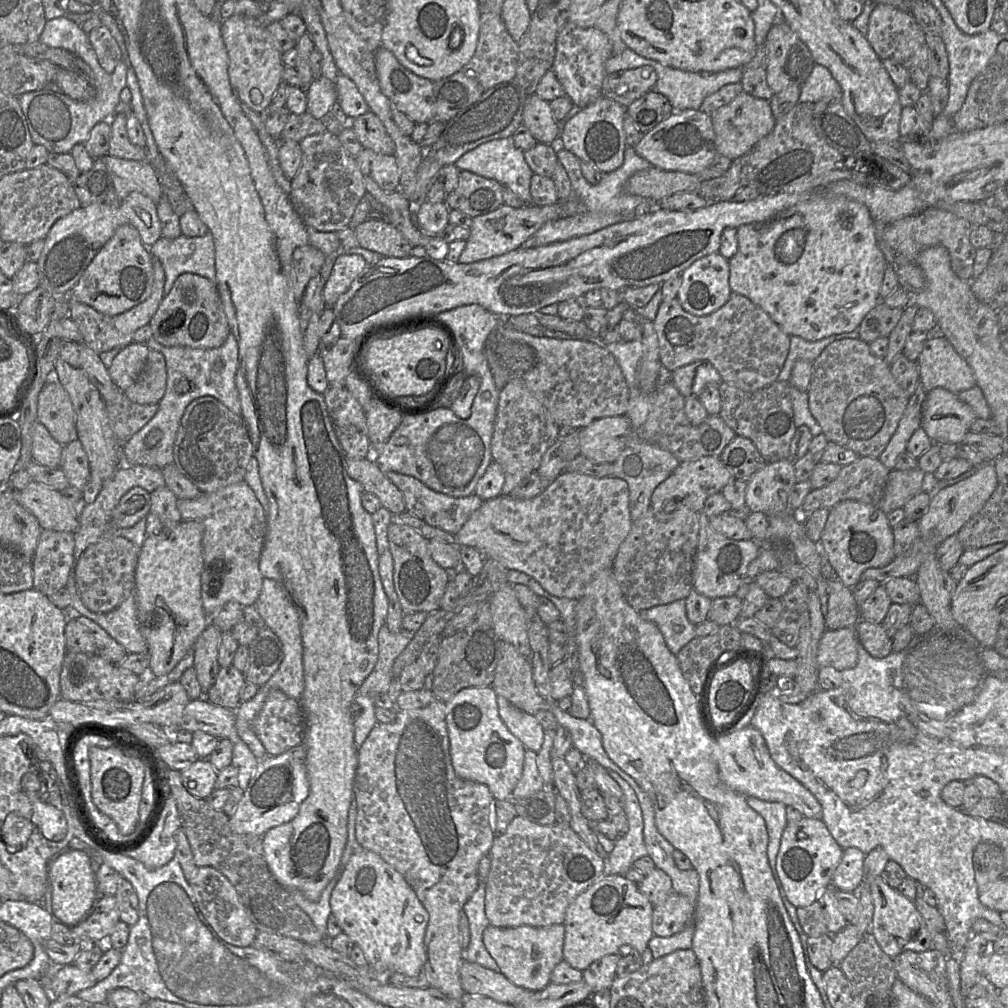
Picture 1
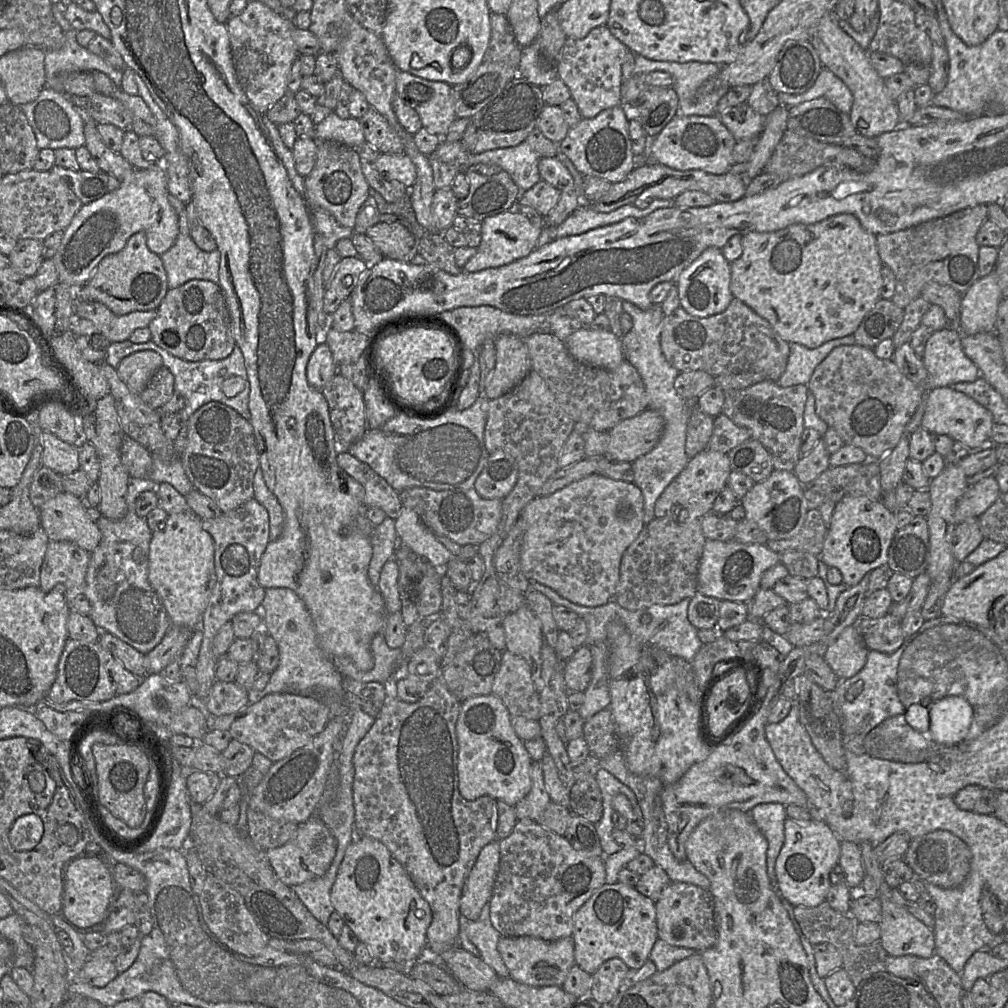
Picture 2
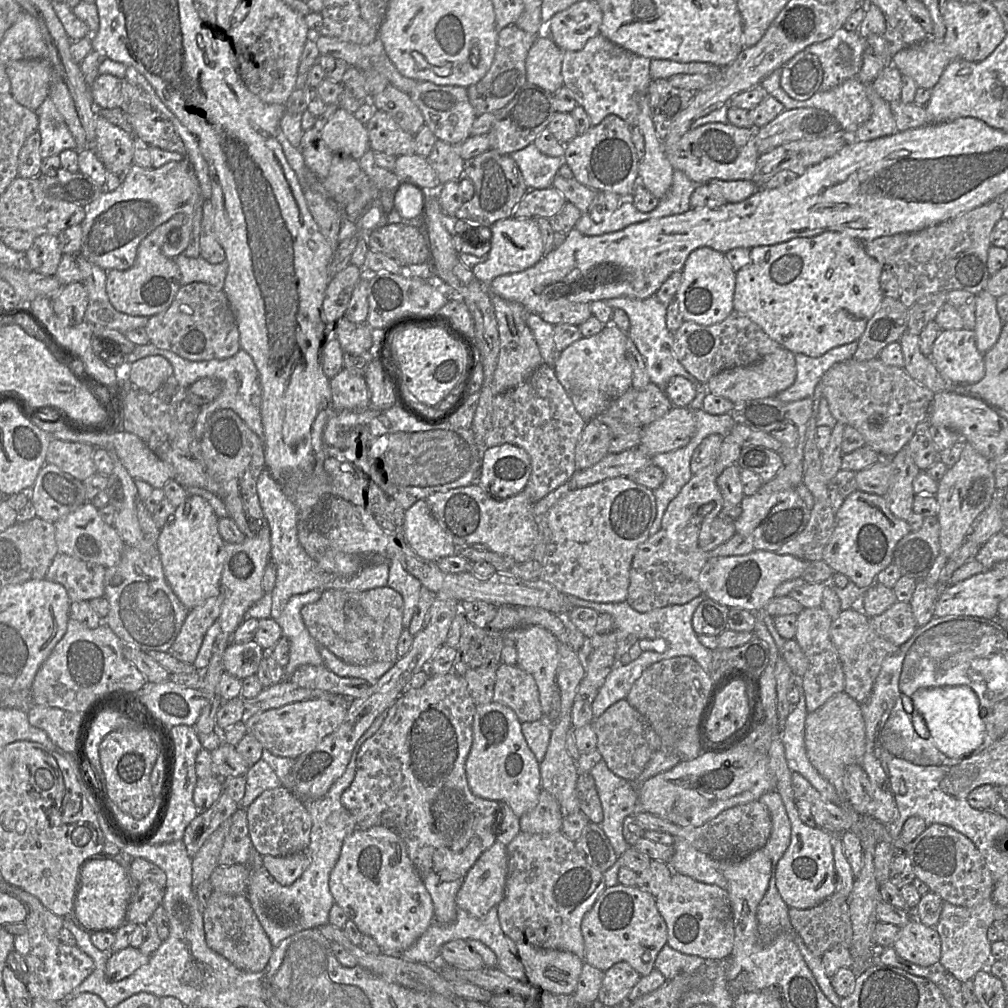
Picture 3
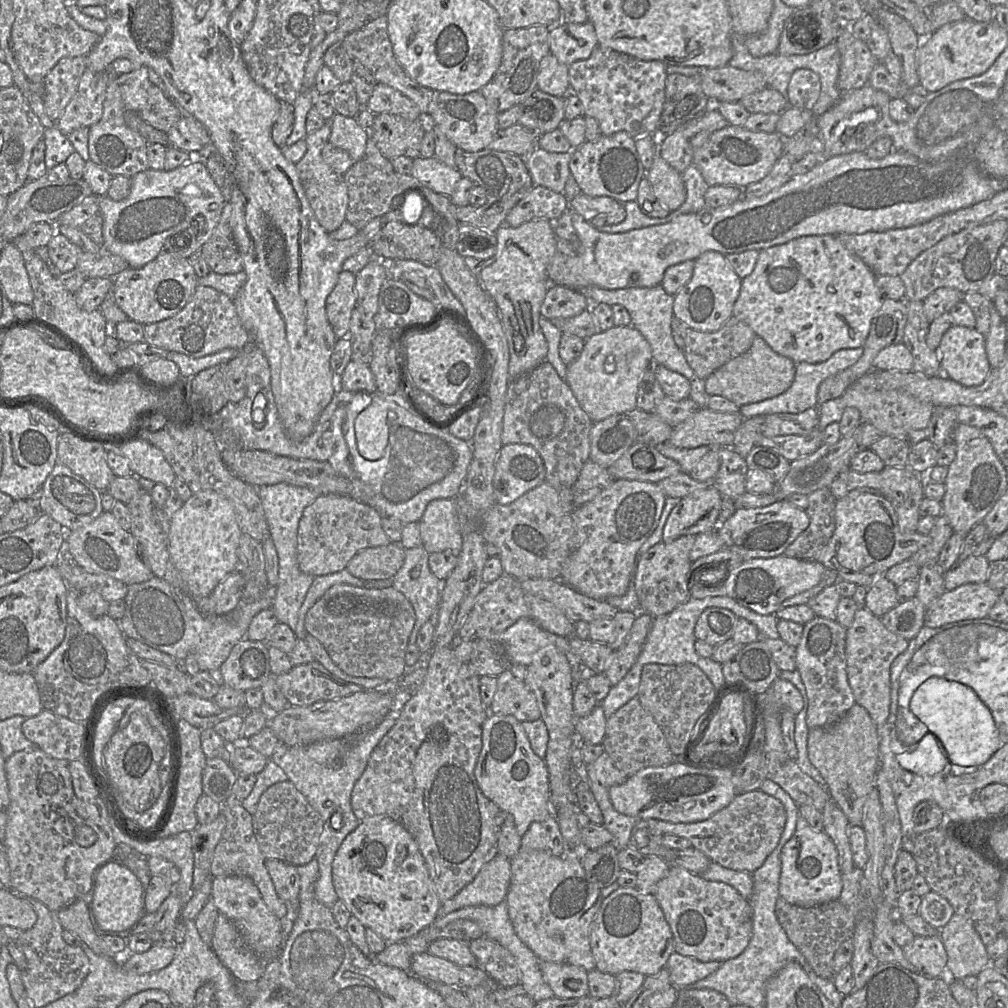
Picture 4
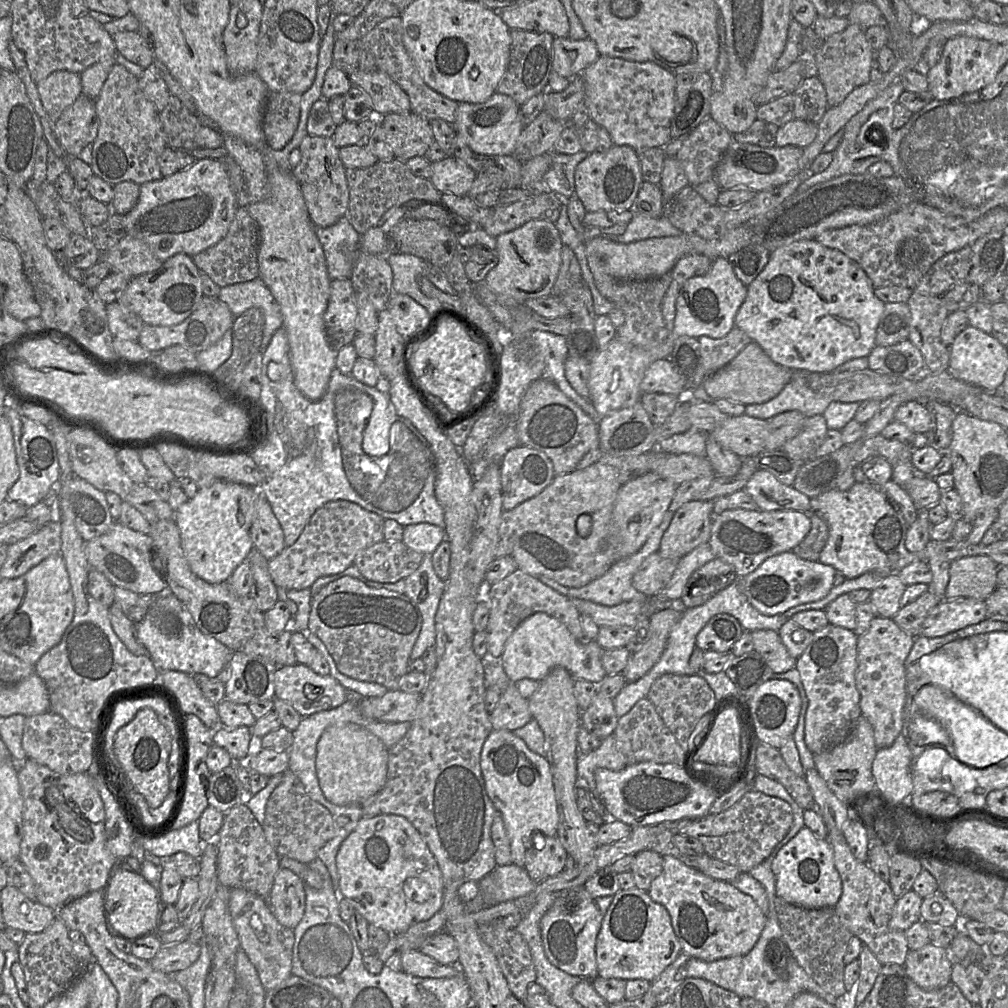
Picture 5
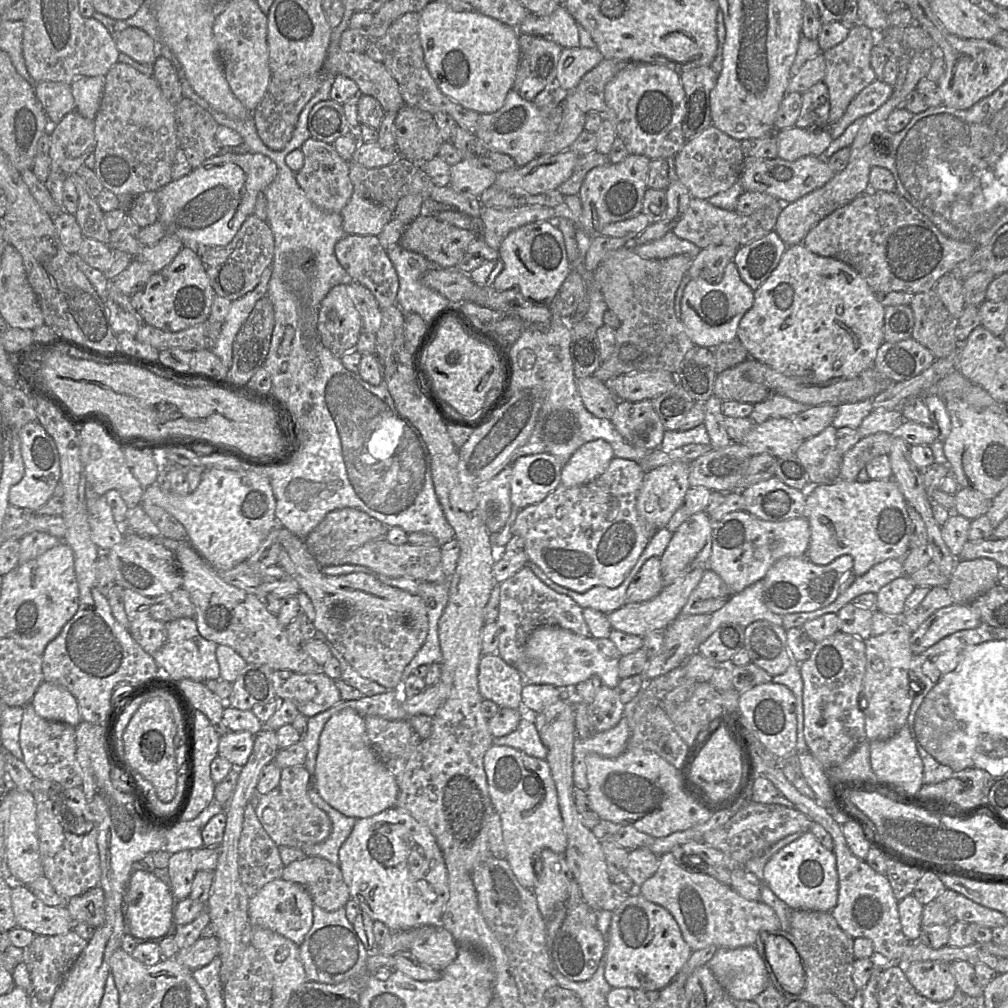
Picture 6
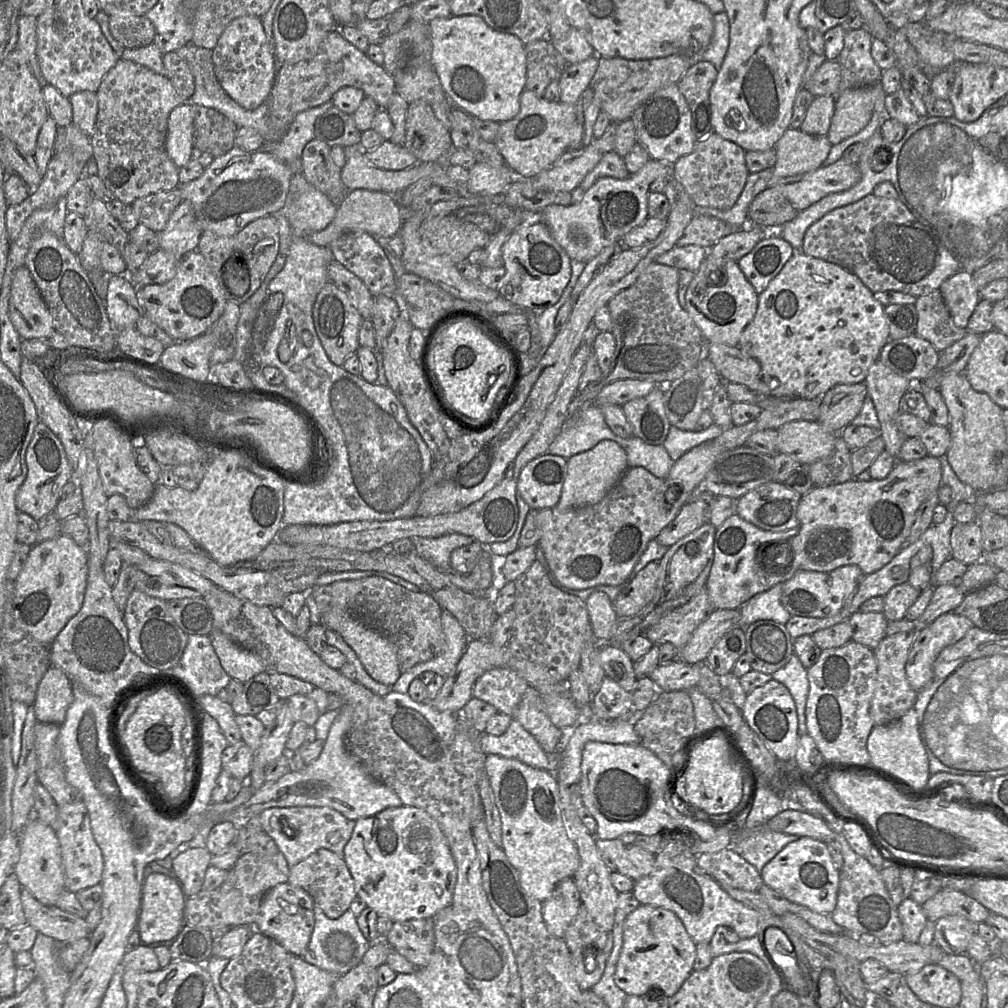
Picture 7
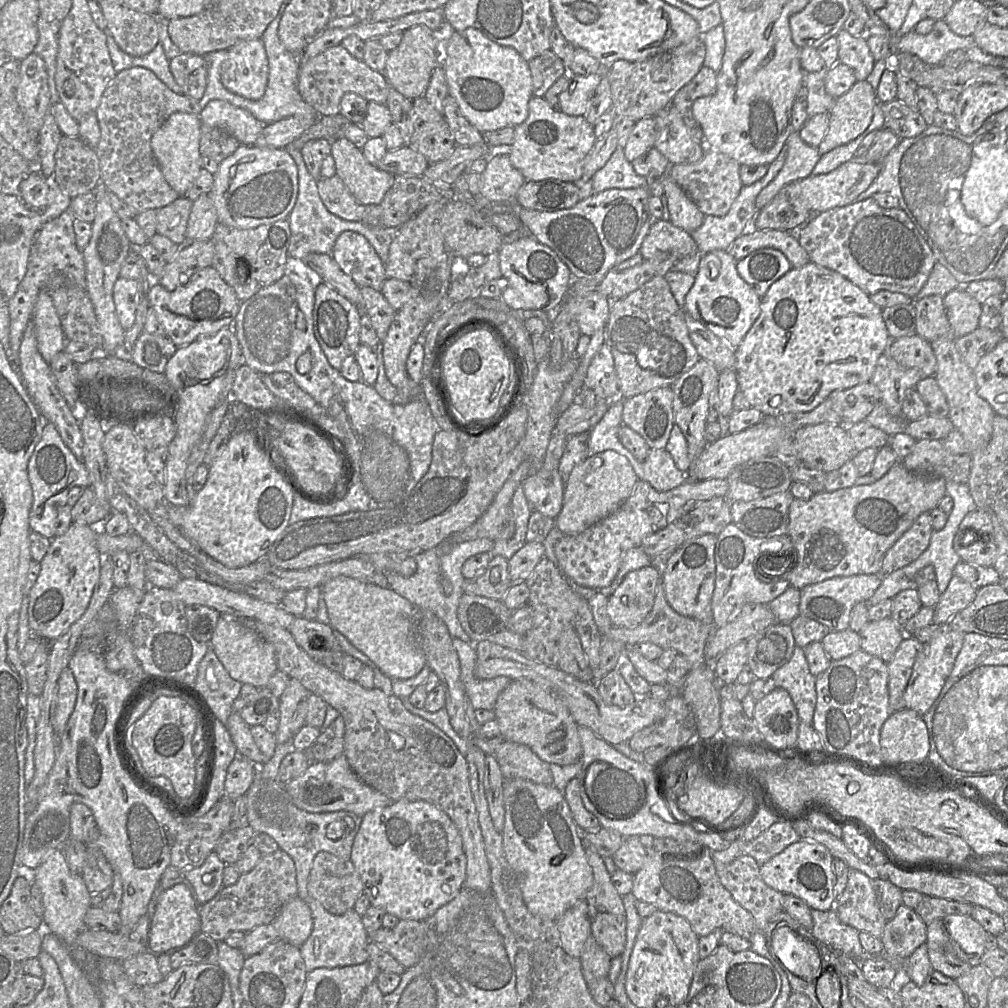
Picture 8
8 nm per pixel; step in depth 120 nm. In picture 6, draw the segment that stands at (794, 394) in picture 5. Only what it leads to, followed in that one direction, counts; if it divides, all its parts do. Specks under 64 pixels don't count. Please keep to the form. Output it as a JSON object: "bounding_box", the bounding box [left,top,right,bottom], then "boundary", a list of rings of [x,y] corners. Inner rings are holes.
{"bounding_box":[749,394,810,423],"boundary":[[[770,394],[762,402],[753,405],[753,412],[749,418],[755,423],[767,419],[791,418],[810,407],[780,394]]]}

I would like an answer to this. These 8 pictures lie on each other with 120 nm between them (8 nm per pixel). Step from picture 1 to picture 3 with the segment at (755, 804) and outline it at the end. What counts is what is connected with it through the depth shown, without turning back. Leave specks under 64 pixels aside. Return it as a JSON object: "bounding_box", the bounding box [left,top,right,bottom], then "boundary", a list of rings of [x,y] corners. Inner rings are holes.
{"bounding_box":[758,790,791,877],"boundary":[[[776,790],[766,792],[758,799],[769,811],[772,828],[764,852],[771,859],[771,877],[776,871],[773,860],[780,860],[788,848],[791,839],[791,825],[780,794]]]}

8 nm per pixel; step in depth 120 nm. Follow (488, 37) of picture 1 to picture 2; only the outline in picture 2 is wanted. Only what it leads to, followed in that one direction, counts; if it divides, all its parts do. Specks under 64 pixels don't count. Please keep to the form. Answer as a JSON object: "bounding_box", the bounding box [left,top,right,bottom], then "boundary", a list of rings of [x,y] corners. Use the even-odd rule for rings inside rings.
{"bounding_box":[483,12,522,69],"boundary":[[[490,12],[491,35],[483,61],[504,63],[517,69],[522,47],[516,42],[513,30],[504,14]]]}

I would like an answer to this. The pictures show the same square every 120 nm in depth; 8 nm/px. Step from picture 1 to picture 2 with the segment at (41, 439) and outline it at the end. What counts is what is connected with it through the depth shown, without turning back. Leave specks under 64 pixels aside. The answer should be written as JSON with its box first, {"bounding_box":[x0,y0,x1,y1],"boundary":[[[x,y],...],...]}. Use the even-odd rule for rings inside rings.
{"bounding_box":[41,431,79,475],"boundary":[[[42,431],[41,465],[64,475],[79,470],[78,446],[68,444],[55,435]]]}

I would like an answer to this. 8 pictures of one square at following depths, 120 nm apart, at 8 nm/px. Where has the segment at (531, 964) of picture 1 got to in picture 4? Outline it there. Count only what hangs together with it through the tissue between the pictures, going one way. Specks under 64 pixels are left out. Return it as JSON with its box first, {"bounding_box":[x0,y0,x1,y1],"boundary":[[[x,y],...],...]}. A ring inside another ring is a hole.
{"bounding_box":[539,960,589,999],"boundary":[[[540,960],[539,967],[555,997],[568,999],[589,995],[588,971],[584,968],[546,960]]]}

